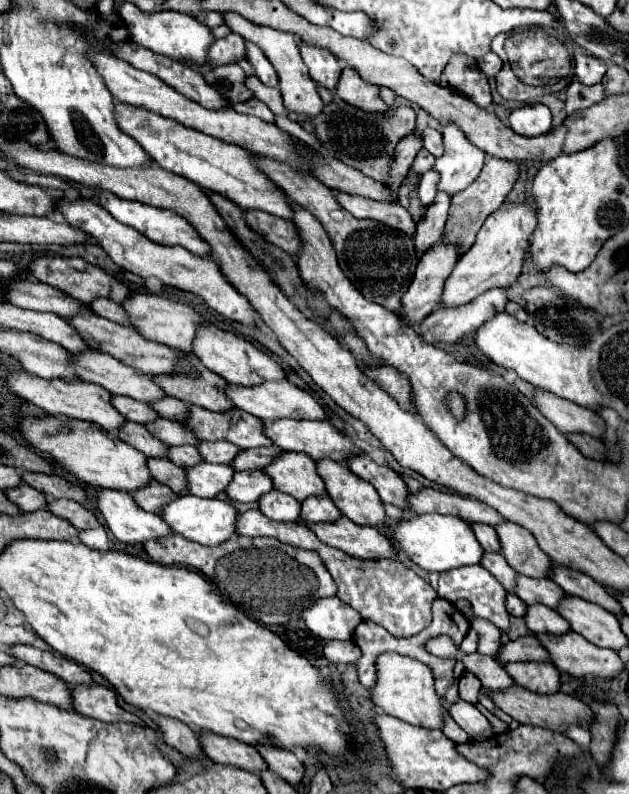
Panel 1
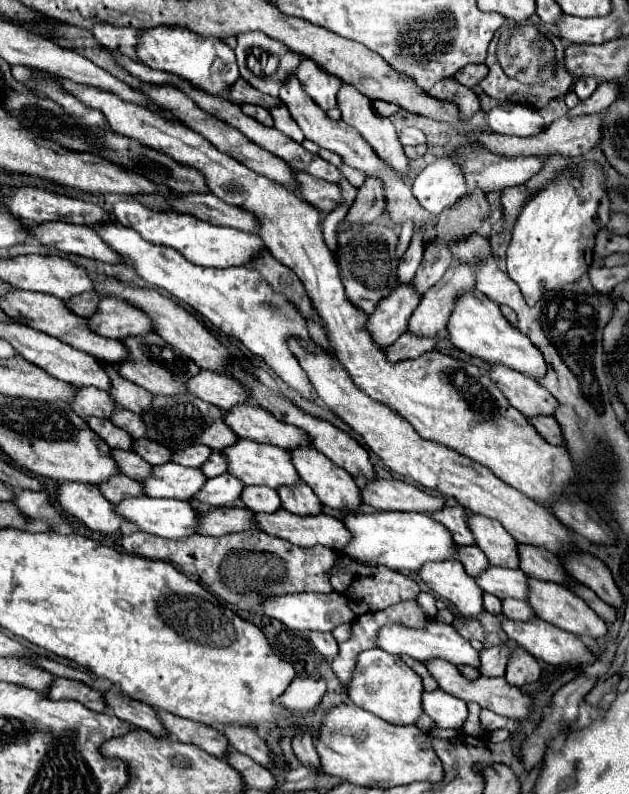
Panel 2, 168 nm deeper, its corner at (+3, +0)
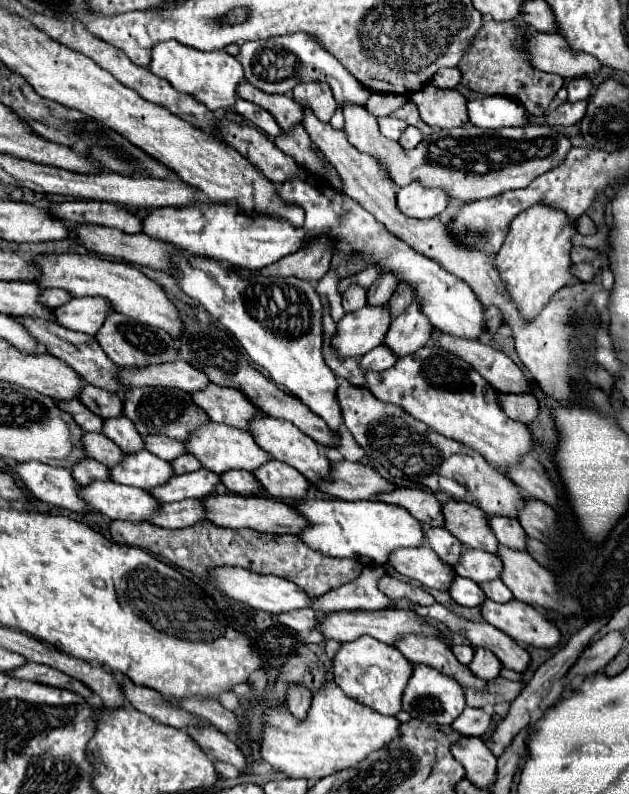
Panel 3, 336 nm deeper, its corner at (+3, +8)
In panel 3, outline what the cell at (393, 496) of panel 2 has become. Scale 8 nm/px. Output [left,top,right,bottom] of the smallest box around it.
[316,461,398,501]

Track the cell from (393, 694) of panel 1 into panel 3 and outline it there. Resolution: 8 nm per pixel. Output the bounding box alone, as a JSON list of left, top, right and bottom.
[332,635,414,715]

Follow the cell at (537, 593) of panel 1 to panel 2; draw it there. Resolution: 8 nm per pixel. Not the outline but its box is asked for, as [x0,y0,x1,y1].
[476,565,528,599]

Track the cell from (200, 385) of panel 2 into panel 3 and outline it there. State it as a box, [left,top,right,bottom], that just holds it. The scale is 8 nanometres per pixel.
[120,359,212,393]

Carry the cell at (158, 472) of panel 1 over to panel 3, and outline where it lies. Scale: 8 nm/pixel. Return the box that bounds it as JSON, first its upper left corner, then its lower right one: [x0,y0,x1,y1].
[84,433,126,467]

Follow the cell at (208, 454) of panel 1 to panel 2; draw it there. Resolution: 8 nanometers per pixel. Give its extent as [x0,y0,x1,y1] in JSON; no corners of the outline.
[172,445,210,467]

